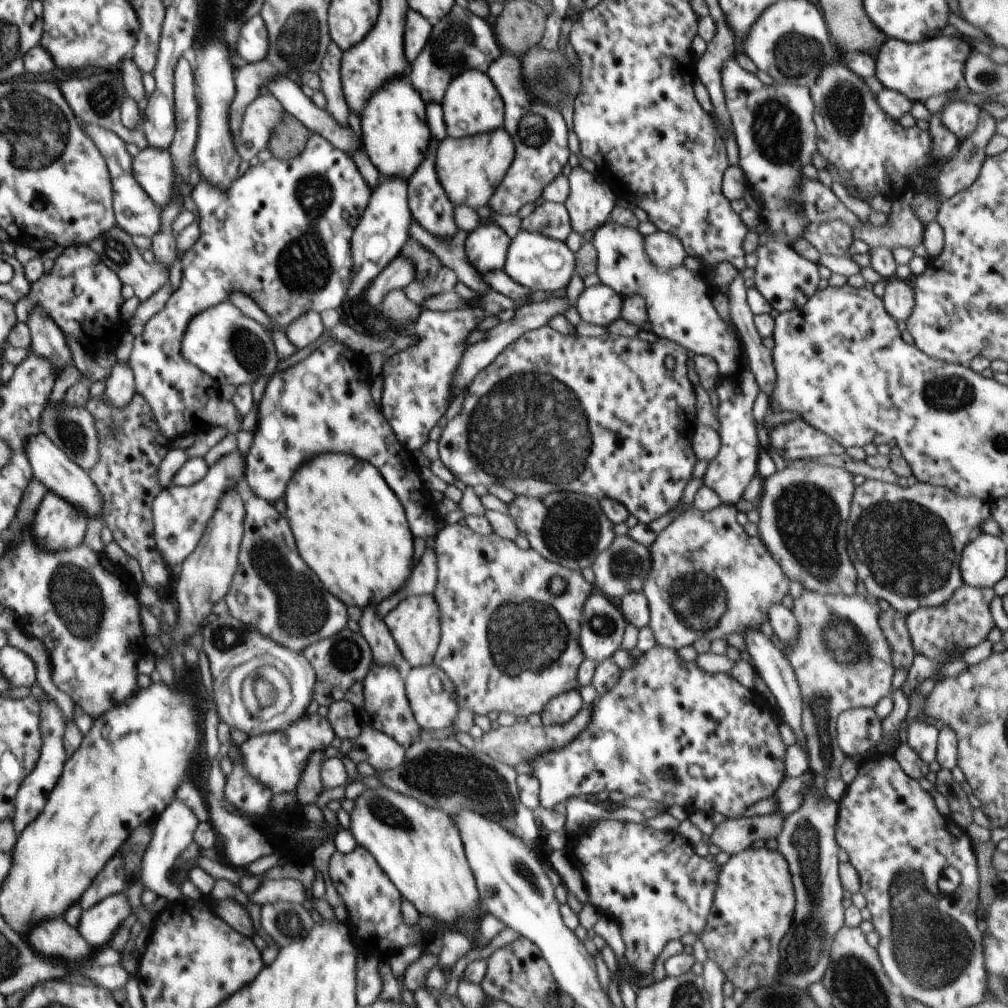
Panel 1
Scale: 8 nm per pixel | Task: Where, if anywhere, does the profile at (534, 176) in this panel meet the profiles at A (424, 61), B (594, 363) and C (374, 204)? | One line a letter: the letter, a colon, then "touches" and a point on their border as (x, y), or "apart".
A: touches (493, 61)
B: apart
C: apart

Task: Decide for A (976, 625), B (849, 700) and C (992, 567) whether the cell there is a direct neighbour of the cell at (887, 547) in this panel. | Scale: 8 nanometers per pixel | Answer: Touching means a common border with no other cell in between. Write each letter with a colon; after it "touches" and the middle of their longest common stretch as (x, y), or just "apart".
A: touches (937, 605)
B: touches (874, 596)
C: touches (961, 557)

